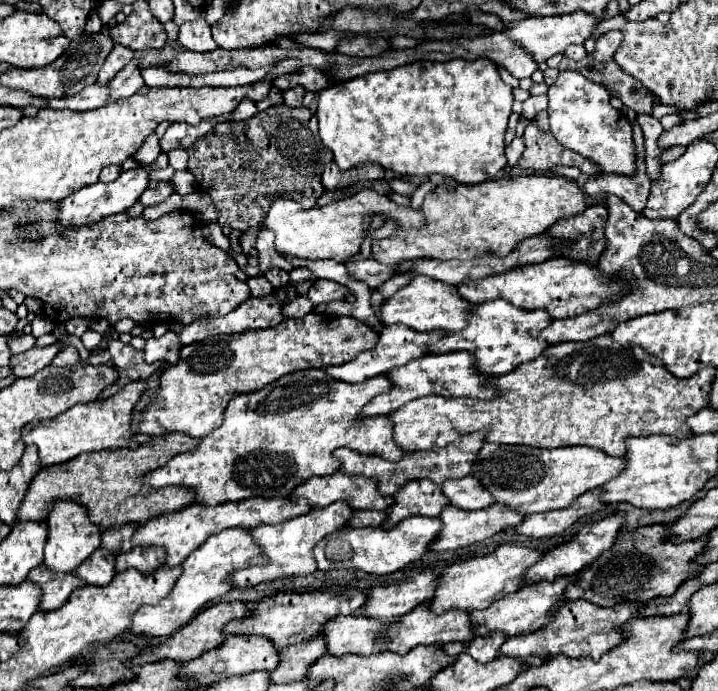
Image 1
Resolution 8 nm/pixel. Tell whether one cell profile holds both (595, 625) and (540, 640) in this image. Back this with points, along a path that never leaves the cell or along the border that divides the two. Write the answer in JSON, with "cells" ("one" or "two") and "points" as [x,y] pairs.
{"cells":"one","points":[[590,628]]}

